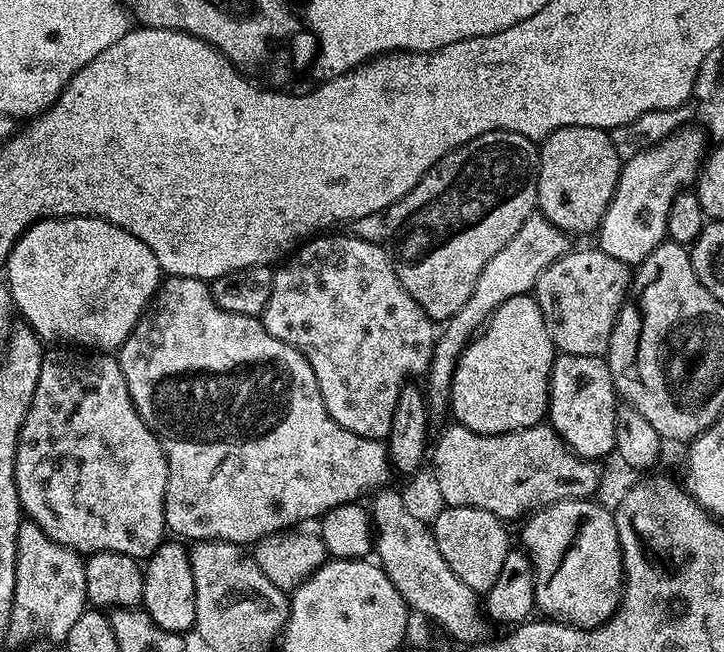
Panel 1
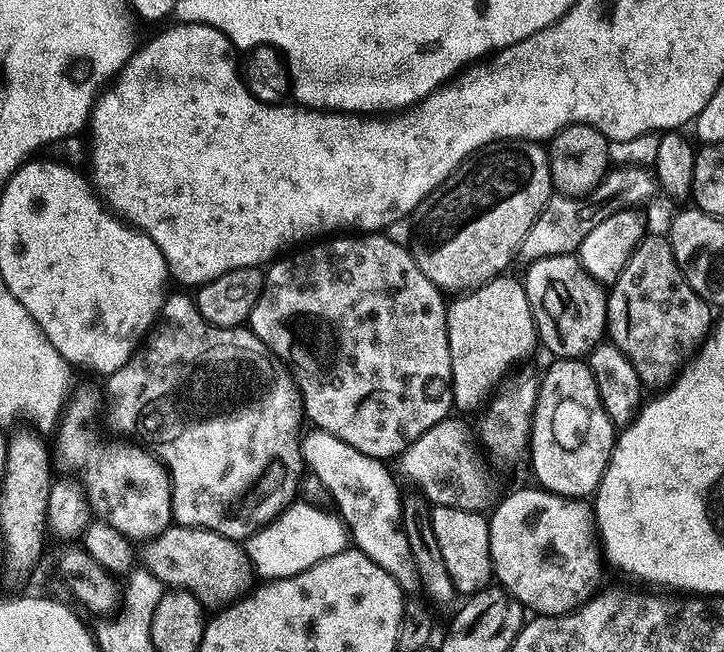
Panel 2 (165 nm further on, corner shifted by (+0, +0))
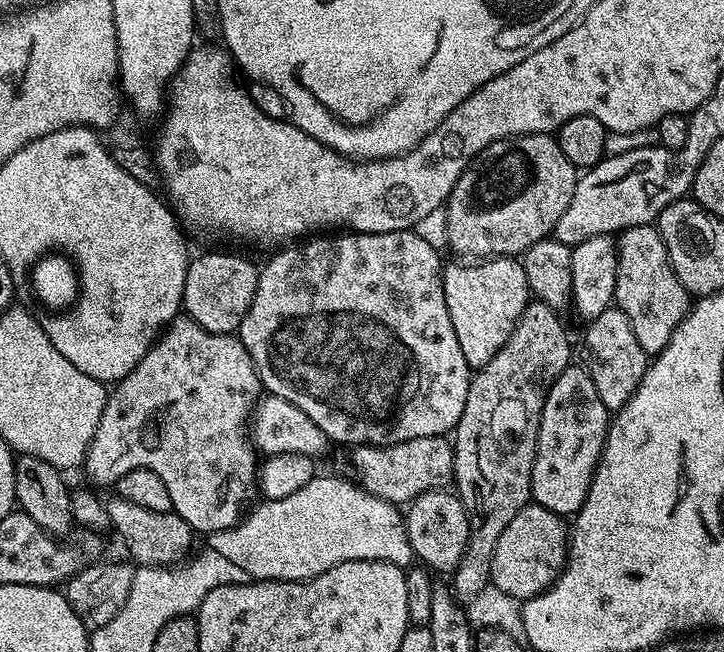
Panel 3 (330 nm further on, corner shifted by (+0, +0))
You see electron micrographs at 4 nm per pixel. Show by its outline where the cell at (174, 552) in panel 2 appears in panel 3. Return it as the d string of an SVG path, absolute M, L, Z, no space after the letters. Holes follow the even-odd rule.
M119 494L113 495L113 500L108 500L106 505L111 531L113 533L116 531L120 535L121 542L128 547L129 554L133 556L131 559L137 565L149 568L176 566L193 551L192 528L175 512L146 510L142 506L134 506L129 500L122 499Z

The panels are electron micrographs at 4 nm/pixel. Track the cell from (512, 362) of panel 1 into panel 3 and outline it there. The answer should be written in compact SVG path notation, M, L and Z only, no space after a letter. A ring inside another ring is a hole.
M490 256L475 262L445 263L444 297L454 334L458 334L458 346L466 358L469 369L483 368L510 338L516 320L530 303L530 293L526 282L526 270L519 259L510 256Z

